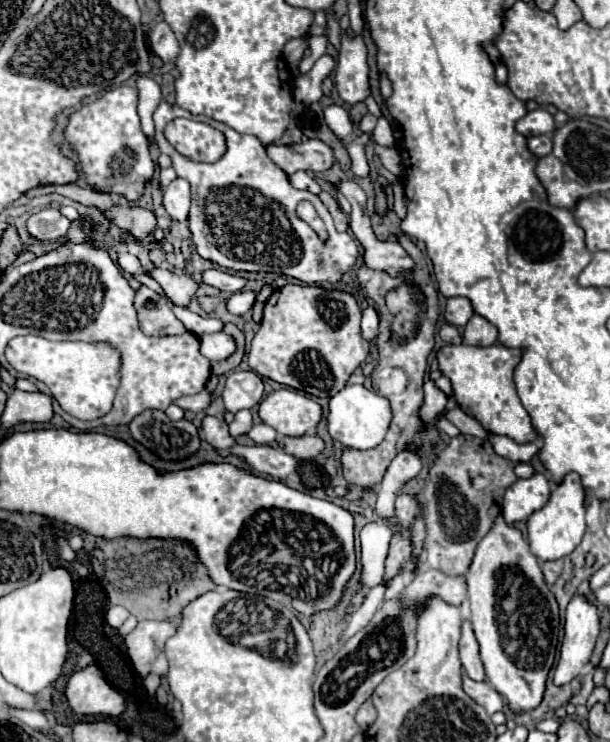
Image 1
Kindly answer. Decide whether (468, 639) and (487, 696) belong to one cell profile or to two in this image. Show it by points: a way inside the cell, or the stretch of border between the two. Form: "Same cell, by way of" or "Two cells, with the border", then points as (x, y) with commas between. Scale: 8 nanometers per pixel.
Two cells, with the border (464, 671), (472, 679), (474, 679), (474, 681), (485, 680)

